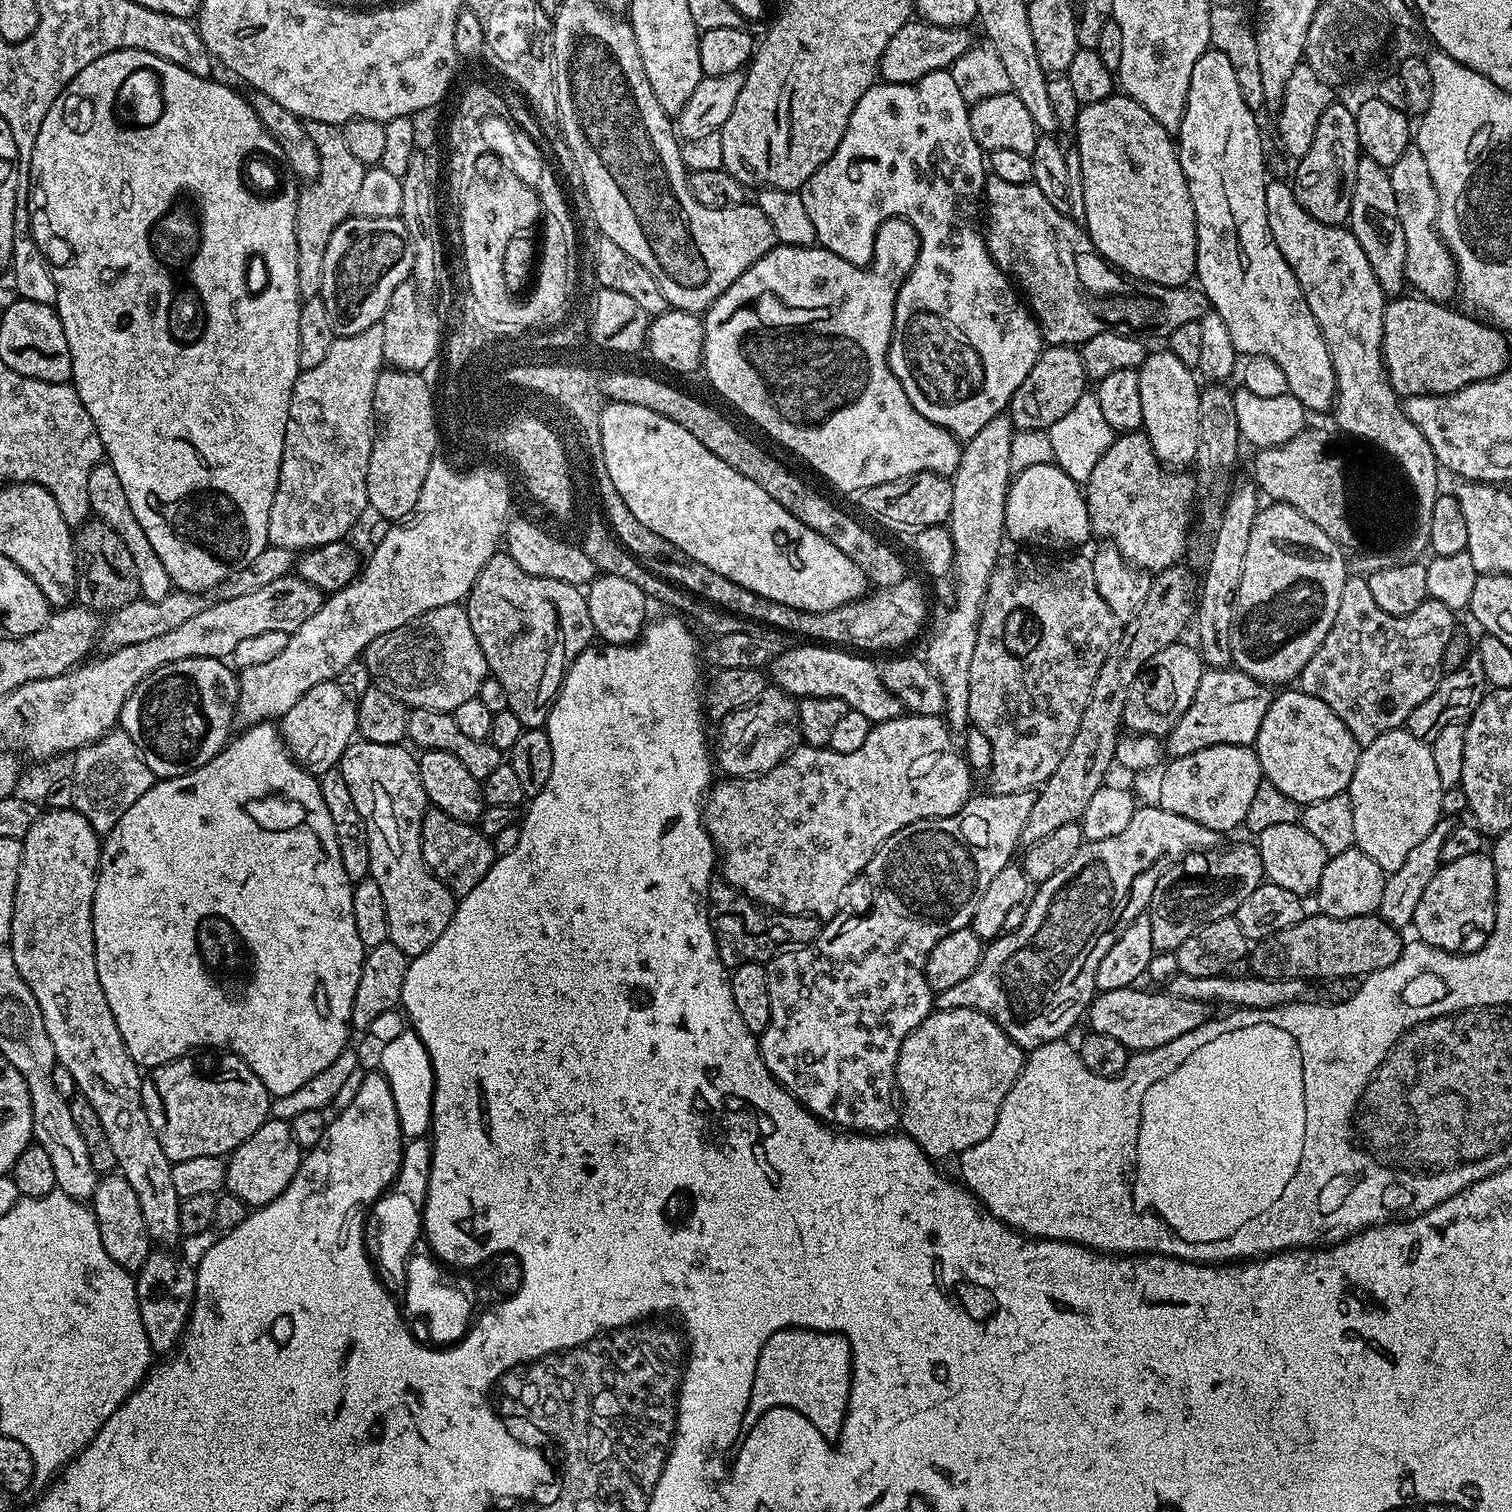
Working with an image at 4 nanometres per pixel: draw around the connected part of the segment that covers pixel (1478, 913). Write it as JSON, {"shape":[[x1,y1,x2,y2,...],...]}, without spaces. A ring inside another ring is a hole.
{"shape":[[1479,852,1478,854,1466,854,1466,858,1458,858,1449,864,1441,863,1440,869,1434,874,1434,878,1430,878,1430,886,1426,886,1426,891,1422,893,1422,899,1418,901,1418,910,1414,910,1414,918,1411,927,1416,928,1416,932,1421,941,1427,947,1435,948,1444,954,1471,954,1479,950,1479,948,1487,945,1490,934,1496,930,1496,862,1491,855]]}

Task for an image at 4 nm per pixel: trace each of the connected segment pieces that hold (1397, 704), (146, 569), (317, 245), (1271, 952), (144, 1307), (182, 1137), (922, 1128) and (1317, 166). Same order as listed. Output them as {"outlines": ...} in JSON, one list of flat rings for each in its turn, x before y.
{"outlines":[[[1349,575,1346,586,1342,586,1342,602,1338,602,1338,614,1334,614,1334,626,1330,626,1330,634,1326,634,1322,646,1318,646,1318,650,1314,650,1314,658,1310,658,1310,662,1306,662,1306,666,1300,671,1298,677,1299,691,1326,702,1326,706,1330,706,1330,710,1334,710,1334,714,1338,714,1338,718,1342,718,1346,730,1350,730,1350,734,1356,739,1357,745,1369,744,1374,742,1374,738,1392,732,1395,728,1404,728,1408,723,1408,715,1419,704,1426,702,1426,698,1430,698,1430,694,1434,694,1441,676,1445,675,1444,655,1448,652,1448,643,1451,642,1452,631,1456,628,1456,620,1452,616,1455,616,1453,609,1442,606,1442,602,1431,598,1424,600,1422,606,1418,606,1418,610,1414,610,1414,614,1406,614,1405,616,1386,614,1386,610,1382,610,1382,606,1378,606,1378,602,1374,602,1367,579,1363,575]],[[101,462,90,470,90,482,86,482,86,494,90,494,90,506,92,516,97,520,106,522,122,542,126,542,126,550,130,550,130,558,134,558,134,570,138,570,138,586,140,595,150,602,159,602,166,598,174,590,174,585,170,574,166,574,166,566,162,566,162,558,158,558,158,553,154,551,154,546,150,546,150,538,146,538,146,530,142,530,142,525,138,518,134,518,134,510,130,510,130,501,126,498,126,490,122,490,122,481,118,479,118,474,114,466,107,462]],[[326,122,306,123,306,134,314,138,318,146,320,173,314,181,305,183,300,188,300,197,296,200,296,237,298,238,298,286,301,297,319,296,322,286,322,262,326,262,326,246,330,234,338,230,343,220,348,219,356,210,358,189,362,180,332,180,332,131,337,125]],[[1323,914,1305,915,1294,926,1286,926,1286,930,1278,930,1278,934,1270,934,1265,940,1255,941,1246,957,1251,975,1262,978,1294,978,1311,982,1311,980,1340,980,1343,976,1363,978,1371,972,1383,972,1386,966,1398,962,1405,941,1400,941,1401,933,1394,925,1388,924,1379,914,1359,916,1358,918,1330,918]],[[153,1250,135,1277,138,1314,142,1314,142,1326,146,1326,146,1338,153,1353,171,1353,185,1335,192,1315,192,1299,196,1297,195,1267,175,1256,172,1250]],[[192,1058,147,1069,142,1080,142,1106,168,1160,227,1157,268,1121,270,1093,266,1086,248,1064,240,1062,235,1066,236,1076,203,1076]],[[951,1008,950,1010,929,1012,928,1017,908,1035,906,1042,902,1042,902,1050,898,1054,898,1062,896,1063,896,1091,902,1101,903,1131,927,1156,931,1156,933,1161,936,1162,940,1162,943,1156,953,1155,952,1157,955,1157,961,1152,970,1150,970,1146,978,1146,978,1142,982,1142,982,1138,986,1138,990,1134,990,1130,994,1130,994,1122,998,1122,998,1110,1002,1106,1010,1086,1018,1078,1020,1071,1024,1069,1025,1059,1025,1049,1019,1048,991,1018,978,1010,973,1008]],[[1340,102,1326,106,1322,118,1318,118,1318,130,1314,130,1314,143,1304,156,1299,157,1296,180,1291,181,1292,192,1302,210,1323,224,1347,225,1361,155,1355,111]]]}

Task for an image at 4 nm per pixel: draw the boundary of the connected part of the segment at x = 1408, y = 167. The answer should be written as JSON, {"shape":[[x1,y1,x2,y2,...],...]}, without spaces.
{"shape":[[1409,146,1388,173,1394,186,1394,202,1398,202,1398,219,1406,234,1406,281,1426,300,1451,301,1448,299,1452,291,1458,288,1458,269,1436,228,1438,194,1434,190,1434,178,1430,178,1430,169,1426,167,1426,158,1422,158,1422,150]]}

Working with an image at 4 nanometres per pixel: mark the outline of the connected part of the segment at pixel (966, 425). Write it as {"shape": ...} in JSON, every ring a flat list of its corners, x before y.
{"shape":[[951,71,931,72,922,78,918,78,912,84,886,84,877,82,873,84,862,98,858,98,858,106,854,106,854,114,850,114,850,122,846,126,846,134,842,134,842,142,834,150,829,160,814,173,804,187,799,189,802,202,806,205,806,214,810,214,810,222,814,222,816,239,819,247,838,254,838,258,846,258,846,262,867,266,872,262,872,251,878,230,893,218,909,220,920,234,920,258,910,270,910,274,904,277,902,286,898,290,898,298,894,306,894,330,892,341,888,347,888,365,902,382,902,390,906,390,906,398,922,414,922,418,930,418,938,426,942,426,947,432,952,432,961,441,967,442,990,418,1001,415,1007,409,1014,390,1022,386,1026,374,1030,374,1030,366,1038,362,1042,351,1042,337,1040,325,1035,316,1027,307,1016,301,1018,292,1010,283,1009,277,997,266,988,252,988,242,982,231,982,197,984,194,984,182,986,179,986,156,978,146,974,134,970,130,970,118,968,117,969,101,962,98,957,84,954,83]]}

